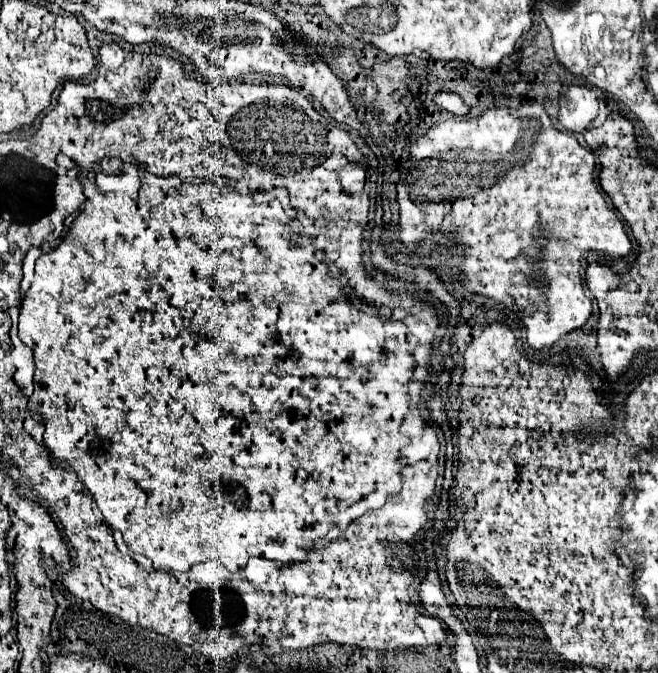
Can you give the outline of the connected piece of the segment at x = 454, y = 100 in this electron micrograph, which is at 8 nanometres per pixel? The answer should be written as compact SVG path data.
M437 93L435 95L435 103L445 109L445 111L451 111L455 115L469 115L469 107L463 103L463 99L455 93Z

